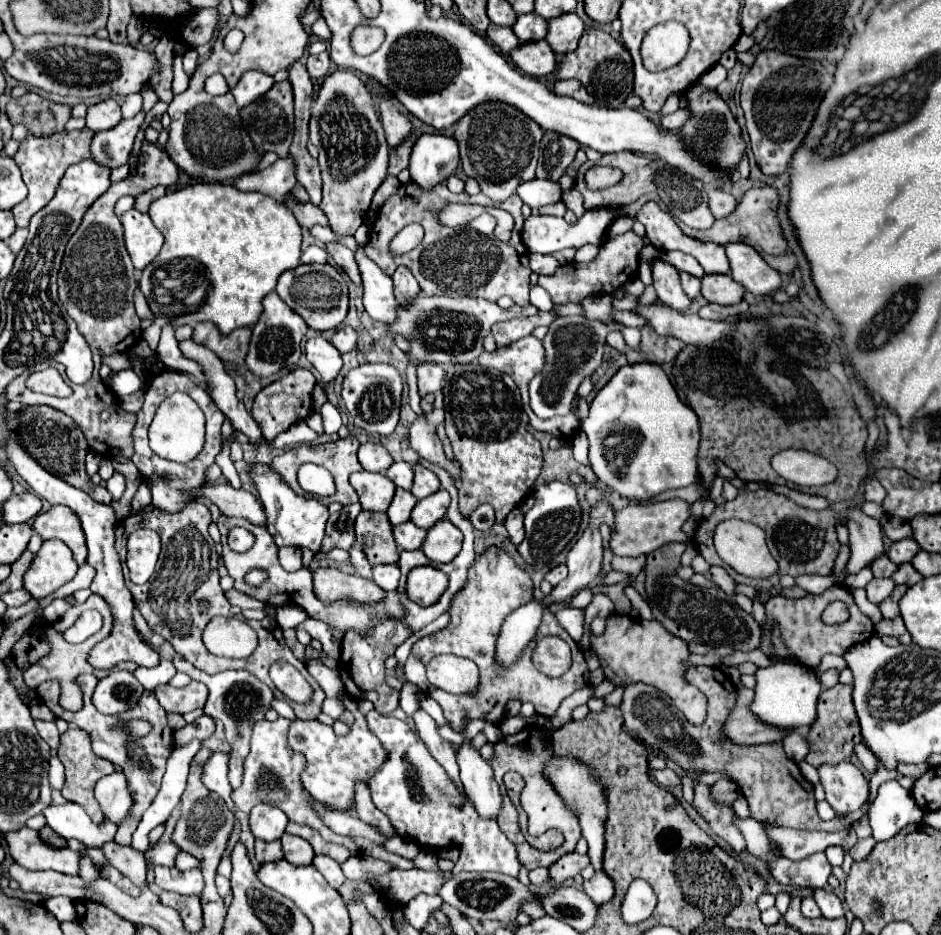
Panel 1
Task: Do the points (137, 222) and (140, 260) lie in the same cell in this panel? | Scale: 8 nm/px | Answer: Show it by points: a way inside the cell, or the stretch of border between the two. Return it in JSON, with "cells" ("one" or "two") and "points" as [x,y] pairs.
{"cells":"one","points":[[142,241]]}

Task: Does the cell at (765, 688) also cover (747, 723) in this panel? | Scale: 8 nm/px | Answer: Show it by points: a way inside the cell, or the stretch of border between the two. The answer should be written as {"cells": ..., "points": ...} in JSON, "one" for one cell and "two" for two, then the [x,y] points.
{"cells":"two","points":[[753,689],[753,699],[752,702],[749,704],[748,709],[762,723],[765,723],[770,727],[781,729],[786,734]]}

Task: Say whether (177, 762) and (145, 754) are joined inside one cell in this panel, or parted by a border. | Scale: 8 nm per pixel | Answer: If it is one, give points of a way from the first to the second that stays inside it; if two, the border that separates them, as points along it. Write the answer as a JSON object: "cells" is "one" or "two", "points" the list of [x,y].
{"cells":"two","points":[[134,834],[142,820],[144,811],[149,809],[154,797],[159,793],[168,757],[170,757],[173,748],[175,748]]}

